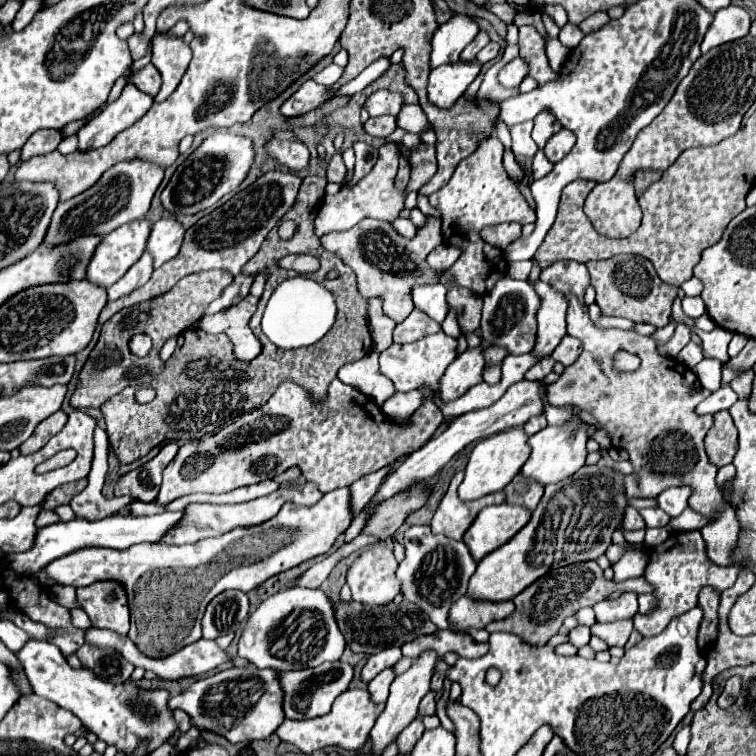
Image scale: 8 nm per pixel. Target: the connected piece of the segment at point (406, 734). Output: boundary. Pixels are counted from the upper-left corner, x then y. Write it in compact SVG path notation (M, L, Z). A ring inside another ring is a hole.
M413 721L399 737L397 737L397 747L399 747L399 753L411 753L413 745L417 743L417 739L423 735L423 723L421 721Z

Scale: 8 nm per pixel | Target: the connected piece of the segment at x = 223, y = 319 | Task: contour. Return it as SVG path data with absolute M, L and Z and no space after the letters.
M247 295L239 305L233 305L225 313L207 315L201 321L201 329L205 333L227 333L231 343L237 347L237 359L251 361L261 353L261 341L255 337L255 333L249 329L249 319L255 313L257 297Z

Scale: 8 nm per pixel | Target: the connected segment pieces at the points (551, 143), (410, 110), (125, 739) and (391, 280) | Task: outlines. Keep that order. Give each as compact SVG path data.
M561 129L557 135L553 135L545 145L545 155L551 163L559 163L575 145L575 133L569 129Z
M403 105L401 113L397 115L397 125L407 129L409 133L417 133L417 135L435 131L435 127L425 119L425 113L419 105Z
M29 639L15 655L35 695L73 711L81 719L85 729L95 733L105 743L115 745L119 751L125 751L127 755L133 753L139 739L153 739L149 747L149 751L153 751L155 747L159 747L159 743L165 743L177 729L177 723L173 721L173 715L167 709L169 695L163 689L143 691L137 689L133 683L113 685L103 679L97 679L93 671L75 671L67 663L59 647L49 641Z
M427 215L423 227L415 239L401 237L391 223L381 219L365 218L349 231L325 235L325 249L343 259L357 275L357 289L363 297L381 295L383 311L401 323L411 313L411 287L415 283L437 283L441 271L433 271L425 265L427 253L431 253L441 243L441 219Z

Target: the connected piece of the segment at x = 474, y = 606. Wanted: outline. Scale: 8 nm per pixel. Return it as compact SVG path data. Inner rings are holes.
M465 595L451 607L449 611L449 625L455 627L455 633L467 633L467 629L477 627L485 629L489 623L507 619L513 613L513 603L487 603L487 601L473 601L465 599Z

